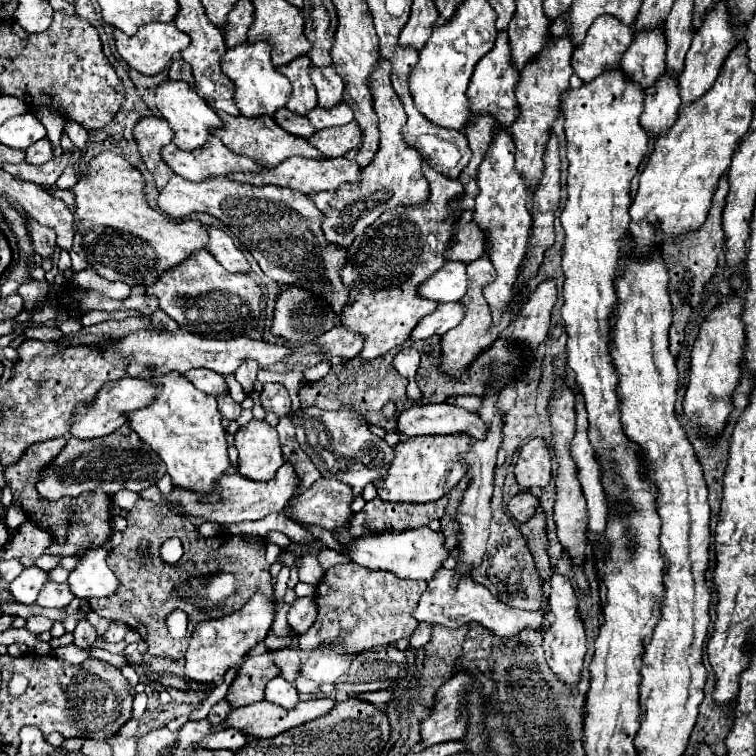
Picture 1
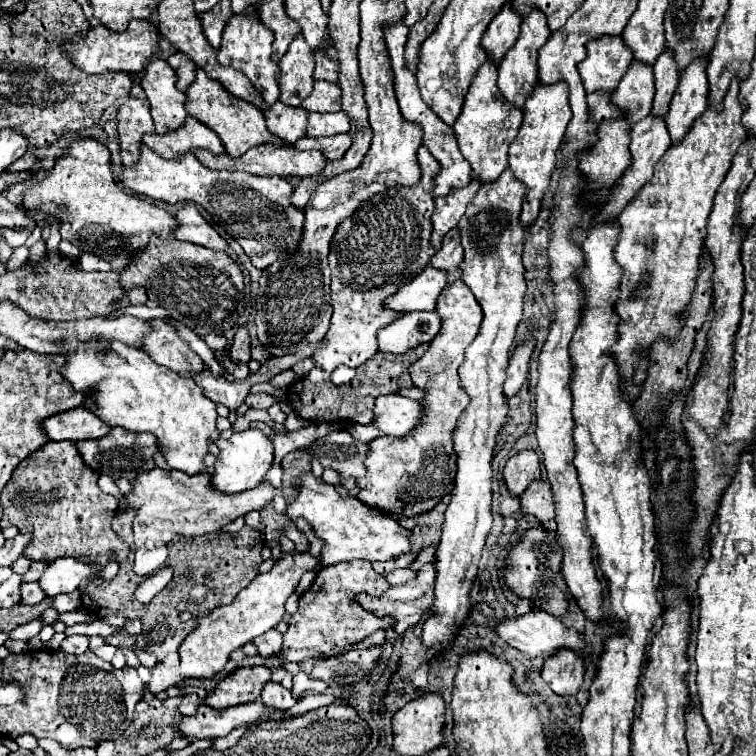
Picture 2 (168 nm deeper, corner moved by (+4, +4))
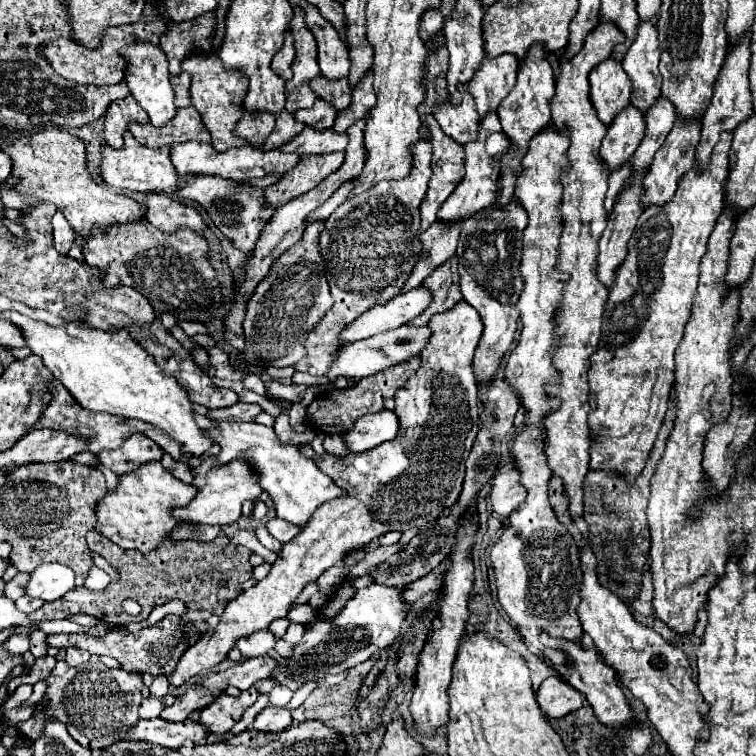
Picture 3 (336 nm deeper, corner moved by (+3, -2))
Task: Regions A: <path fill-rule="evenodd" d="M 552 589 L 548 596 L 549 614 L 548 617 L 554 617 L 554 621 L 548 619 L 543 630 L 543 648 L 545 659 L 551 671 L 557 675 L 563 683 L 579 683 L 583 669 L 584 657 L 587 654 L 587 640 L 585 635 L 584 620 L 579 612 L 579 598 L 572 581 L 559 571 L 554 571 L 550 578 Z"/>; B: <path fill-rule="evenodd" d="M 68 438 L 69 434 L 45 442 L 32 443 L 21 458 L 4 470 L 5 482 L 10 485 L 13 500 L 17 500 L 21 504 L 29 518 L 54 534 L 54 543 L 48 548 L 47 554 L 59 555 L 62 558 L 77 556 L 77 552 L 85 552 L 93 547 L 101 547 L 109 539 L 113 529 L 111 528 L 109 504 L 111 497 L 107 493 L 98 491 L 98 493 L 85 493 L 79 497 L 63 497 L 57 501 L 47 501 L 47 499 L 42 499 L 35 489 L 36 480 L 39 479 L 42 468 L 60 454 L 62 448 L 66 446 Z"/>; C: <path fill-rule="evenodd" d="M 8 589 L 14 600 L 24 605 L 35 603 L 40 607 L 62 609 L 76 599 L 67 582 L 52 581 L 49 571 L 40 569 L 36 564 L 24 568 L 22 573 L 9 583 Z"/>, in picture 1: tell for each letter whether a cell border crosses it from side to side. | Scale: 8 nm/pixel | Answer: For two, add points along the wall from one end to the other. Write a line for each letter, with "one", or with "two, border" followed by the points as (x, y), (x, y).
A: one
B: one
C: two, border (50, 581), (46, 582), (39, 590), (35, 600), (36, 603)

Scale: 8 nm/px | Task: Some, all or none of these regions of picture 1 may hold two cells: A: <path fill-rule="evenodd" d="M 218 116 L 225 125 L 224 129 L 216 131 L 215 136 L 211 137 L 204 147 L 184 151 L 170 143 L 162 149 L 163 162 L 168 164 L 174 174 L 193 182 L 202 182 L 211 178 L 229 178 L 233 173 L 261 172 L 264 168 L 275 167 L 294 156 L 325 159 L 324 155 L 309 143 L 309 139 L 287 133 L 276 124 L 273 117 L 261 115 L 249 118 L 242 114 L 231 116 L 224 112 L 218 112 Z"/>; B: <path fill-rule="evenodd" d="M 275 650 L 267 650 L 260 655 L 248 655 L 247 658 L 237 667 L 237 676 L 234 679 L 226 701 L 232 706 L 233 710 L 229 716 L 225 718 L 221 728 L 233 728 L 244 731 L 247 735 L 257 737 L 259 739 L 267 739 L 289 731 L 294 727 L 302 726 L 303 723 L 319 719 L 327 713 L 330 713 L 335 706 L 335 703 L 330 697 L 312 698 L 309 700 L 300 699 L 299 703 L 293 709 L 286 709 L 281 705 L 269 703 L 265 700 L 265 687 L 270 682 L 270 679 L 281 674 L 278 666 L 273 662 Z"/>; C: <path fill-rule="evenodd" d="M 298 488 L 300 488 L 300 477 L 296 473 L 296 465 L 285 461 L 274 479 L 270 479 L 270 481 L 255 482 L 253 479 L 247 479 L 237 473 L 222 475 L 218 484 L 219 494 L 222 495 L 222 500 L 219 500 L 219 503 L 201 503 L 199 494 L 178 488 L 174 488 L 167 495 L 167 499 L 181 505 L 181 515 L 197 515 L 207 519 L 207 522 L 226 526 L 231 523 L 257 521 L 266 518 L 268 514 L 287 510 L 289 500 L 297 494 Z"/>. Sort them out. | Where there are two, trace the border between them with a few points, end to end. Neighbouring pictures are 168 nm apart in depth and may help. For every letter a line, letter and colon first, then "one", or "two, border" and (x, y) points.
A: two, border (215, 136), (235, 153), (249, 156), (264, 167)
B: two, border (264, 700), (248, 704), (233, 708)
C: one

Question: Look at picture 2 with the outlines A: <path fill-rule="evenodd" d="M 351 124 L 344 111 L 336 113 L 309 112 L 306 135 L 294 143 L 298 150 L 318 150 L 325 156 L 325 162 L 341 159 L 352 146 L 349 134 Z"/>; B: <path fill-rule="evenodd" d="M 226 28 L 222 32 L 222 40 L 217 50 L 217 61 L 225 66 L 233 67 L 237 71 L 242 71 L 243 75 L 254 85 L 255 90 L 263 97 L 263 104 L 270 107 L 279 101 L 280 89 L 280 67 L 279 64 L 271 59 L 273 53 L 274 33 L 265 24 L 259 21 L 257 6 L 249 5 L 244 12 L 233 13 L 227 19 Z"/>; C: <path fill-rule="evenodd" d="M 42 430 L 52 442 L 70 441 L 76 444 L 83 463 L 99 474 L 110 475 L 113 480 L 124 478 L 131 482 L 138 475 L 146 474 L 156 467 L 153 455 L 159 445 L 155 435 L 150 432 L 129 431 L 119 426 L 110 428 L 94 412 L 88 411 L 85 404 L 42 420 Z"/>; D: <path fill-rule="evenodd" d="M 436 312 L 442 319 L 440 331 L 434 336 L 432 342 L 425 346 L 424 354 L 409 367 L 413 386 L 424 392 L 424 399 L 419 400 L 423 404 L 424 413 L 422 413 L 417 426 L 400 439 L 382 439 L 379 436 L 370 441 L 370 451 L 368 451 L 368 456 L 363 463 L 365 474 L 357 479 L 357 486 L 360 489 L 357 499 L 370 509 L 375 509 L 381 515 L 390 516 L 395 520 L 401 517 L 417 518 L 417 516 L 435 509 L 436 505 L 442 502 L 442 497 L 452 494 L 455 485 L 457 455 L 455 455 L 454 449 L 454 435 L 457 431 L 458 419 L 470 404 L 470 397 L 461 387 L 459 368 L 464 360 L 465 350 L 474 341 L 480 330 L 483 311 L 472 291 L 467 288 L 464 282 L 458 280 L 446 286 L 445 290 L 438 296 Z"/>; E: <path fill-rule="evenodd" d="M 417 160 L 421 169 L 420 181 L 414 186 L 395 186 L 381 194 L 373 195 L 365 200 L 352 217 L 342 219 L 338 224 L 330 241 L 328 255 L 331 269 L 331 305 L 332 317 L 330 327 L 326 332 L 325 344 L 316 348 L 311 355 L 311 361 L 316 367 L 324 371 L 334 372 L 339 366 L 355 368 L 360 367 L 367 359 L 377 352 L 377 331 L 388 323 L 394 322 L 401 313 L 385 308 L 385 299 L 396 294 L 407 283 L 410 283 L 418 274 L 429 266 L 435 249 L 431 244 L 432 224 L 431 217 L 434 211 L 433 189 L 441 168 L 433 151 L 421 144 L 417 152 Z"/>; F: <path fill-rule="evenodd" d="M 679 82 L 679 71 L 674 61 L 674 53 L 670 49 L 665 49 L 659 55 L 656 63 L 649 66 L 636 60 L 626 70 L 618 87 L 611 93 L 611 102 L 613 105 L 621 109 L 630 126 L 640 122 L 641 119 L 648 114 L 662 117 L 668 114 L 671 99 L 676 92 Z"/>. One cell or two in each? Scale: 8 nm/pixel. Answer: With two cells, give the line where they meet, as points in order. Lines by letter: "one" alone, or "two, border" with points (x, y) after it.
A: two, border (348, 133), (341, 132), (321, 137), (305, 137)
B: one
C: two, border (111, 428), (100, 438), (81, 440), (74, 443)
D: one
E: one
F: two, border (653, 66), (654, 94), (651, 102), (651, 113)

